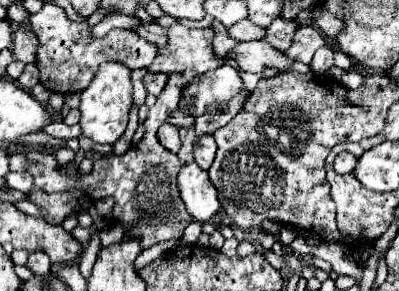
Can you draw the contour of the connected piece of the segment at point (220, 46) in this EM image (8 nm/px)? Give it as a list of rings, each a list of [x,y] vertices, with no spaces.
[[[213,20],[209,28],[215,32],[215,36],[213,36],[213,48],[215,48],[215,52],[221,54],[221,56],[225,56],[225,52],[229,52],[237,44],[237,40],[229,38],[227,28],[221,22],[217,22],[217,20]]]

